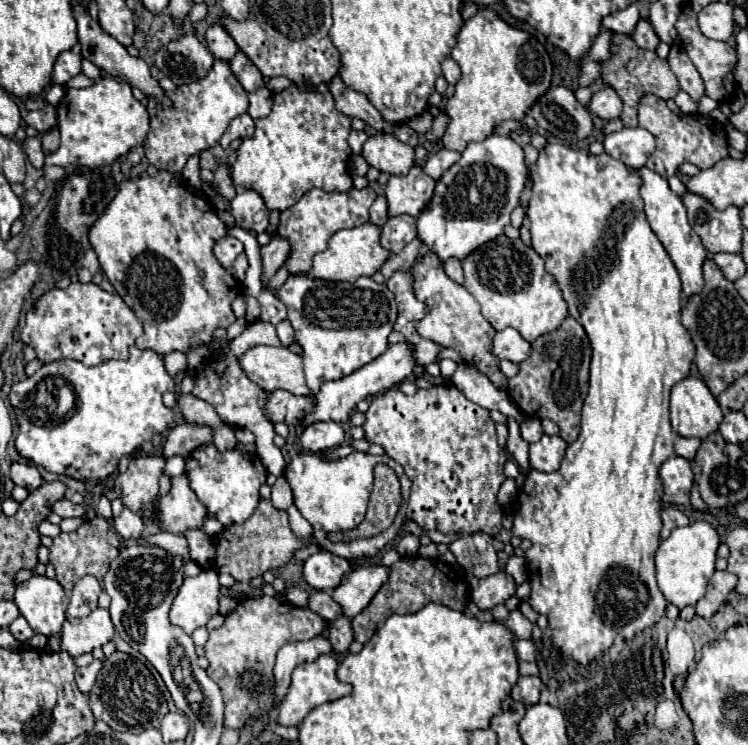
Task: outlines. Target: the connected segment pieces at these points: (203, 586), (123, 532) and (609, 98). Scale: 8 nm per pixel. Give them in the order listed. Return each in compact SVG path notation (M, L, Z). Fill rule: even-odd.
M202 570L196 578L184 578L170 610L170 622L192 634L218 614L220 584L214 570Z
M124 508L124 512L118 518L114 518L114 528L124 540L138 540L144 530L144 520L132 510Z
M606 86L592 94L588 110L590 110L590 114L598 116L600 120L614 120L622 112L622 100L614 88Z

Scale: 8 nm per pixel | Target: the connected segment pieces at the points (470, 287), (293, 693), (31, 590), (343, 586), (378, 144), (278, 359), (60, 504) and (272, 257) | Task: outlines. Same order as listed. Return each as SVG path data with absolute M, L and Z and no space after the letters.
M504 234L470 252L464 262L464 288L478 300L482 316L496 328L516 328L524 340L532 342L538 336L554 332L568 316L568 304L562 298L554 276L546 272L544 260L526 246L520 238L510 240Z
M324 654L324 656L318 656L314 662L304 662L304 664L296 666L294 674L292 674L290 690L278 706L278 724L282 724L282 726L300 726L304 716L308 716L308 712L314 710L316 706L338 700L338 698L350 694L352 686L346 684L346 682L340 682L336 678L336 668L338 668L338 662L332 654Z
M30 576L16 588L16 606L36 634L52 636L66 620L68 596L64 588L48 576Z
M382 562L362 564L354 568L350 576L330 592L330 596L342 606L348 618L354 618L370 604L384 580L388 580L388 572L390 568L386 568Z
M374 134L366 140L362 156L370 166L394 176L406 174L414 164L414 148L392 134Z
M282 346L248 348L248 352L240 356L240 368L252 382L256 382L266 392L282 388L296 396L310 394L304 380L302 358L290 352L288 348Z
M66 498L64 500L58 500L56 504L52 504L52 512L58 514L60 518L70 518L70 516L80 518L80 516L86 516L86 508L76 506L70 500L66 500Z
M274 236L270 240L270 244L260 250L260 256L262 256L262 288L264 290L268 288L268 280L276 274L276 270L288 258L288 252L290 252L288 240L278 238L278 236Z

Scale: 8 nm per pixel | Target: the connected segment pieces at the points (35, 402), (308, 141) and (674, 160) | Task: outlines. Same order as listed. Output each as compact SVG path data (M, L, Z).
M136 346L130 348L130 358L124 362L106 360L92 368L76 360L52 362L12 386L10 402L20 424L16 450L54 474L106 480L122 456L174 424L176 412L164 406L162 394L176 392L176 388L176 378L166 372L164 358Z
M290 84L286 90L274 94L274 106L270 116L256 120L256 132L244 138L238 148L238 158L232 164L232 180L236 186L244 186L262 194L270 210L286 210L304 192L322 188L326 192L348 192L352 188L352 176L348 160L352 150L348 146L348 134L352 130L352 118L334 108L330 92L318 92L314 86L300 88Z
M648 94L648 96L640 98L638 120L640 120L640 128L648 130L656 138L656 150L648 158L646 166L658 174L674 176L678 166L684 162L690 162L698 168L712 168L718 160L728 158L726 130L720 122L712 120L710 116L702 116L702 114L678 116L666 106L664 100Z

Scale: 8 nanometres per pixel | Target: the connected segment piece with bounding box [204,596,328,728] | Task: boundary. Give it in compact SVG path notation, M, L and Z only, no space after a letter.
M260 596L260 598L240 600L238 608L226 616L224 624L210 632L210 638L204 646L206 658L210 662L206 674L222 688L222 694L224 694L224 704L226 704L224 726L244 728L248 718L260 718L260 716L264 716L264 712L270 712L272 710L272 676L274 676L272 666L274 666L276 652L286 642L310 640L310 638L322 634L324 626L328 626L328 622L324 622L324 618L318 616L316 612L312 612L310 608L296 608L292 604L280 602L278 598Z

